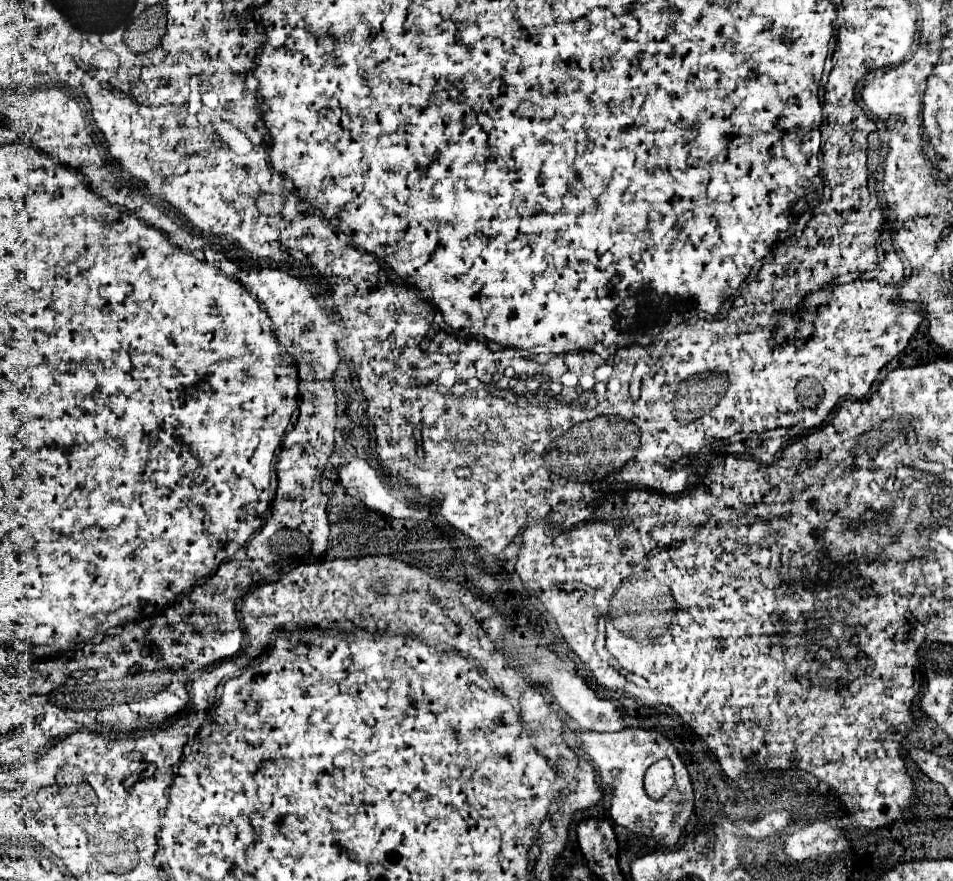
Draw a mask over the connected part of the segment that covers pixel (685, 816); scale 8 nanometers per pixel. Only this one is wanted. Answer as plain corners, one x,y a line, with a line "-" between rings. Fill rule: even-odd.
623,728
611,734
579,730
577,738
581,742
581,748
595,762
595,768
599,770
601,780
613,788
613,800
609,810
611,820
617,826
623,826
639,836
655,838
661,846
675,846
683,836
685,826
691,820
695,796
693,796
689,772
681,756
677,754
675,746
671,744
671,740
663,732
643,730
643,728
-
661,758
669,758
673,762
675,784
671,786
667,796
663,796
661,800
651,800
643,790
643,776
645,776
645,770

